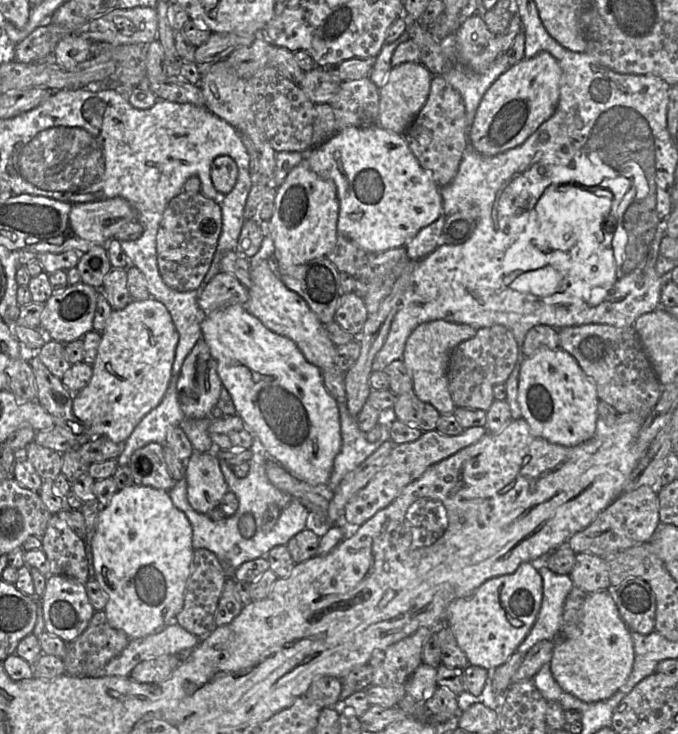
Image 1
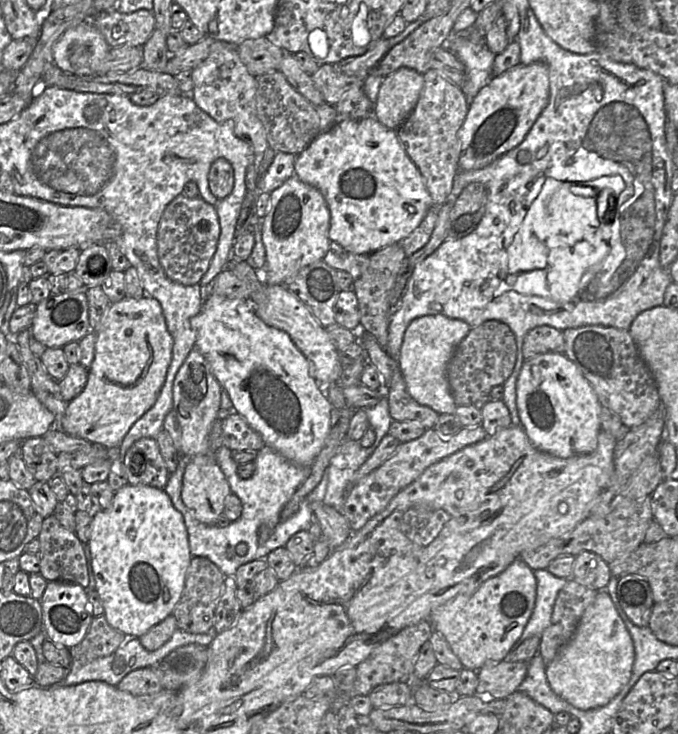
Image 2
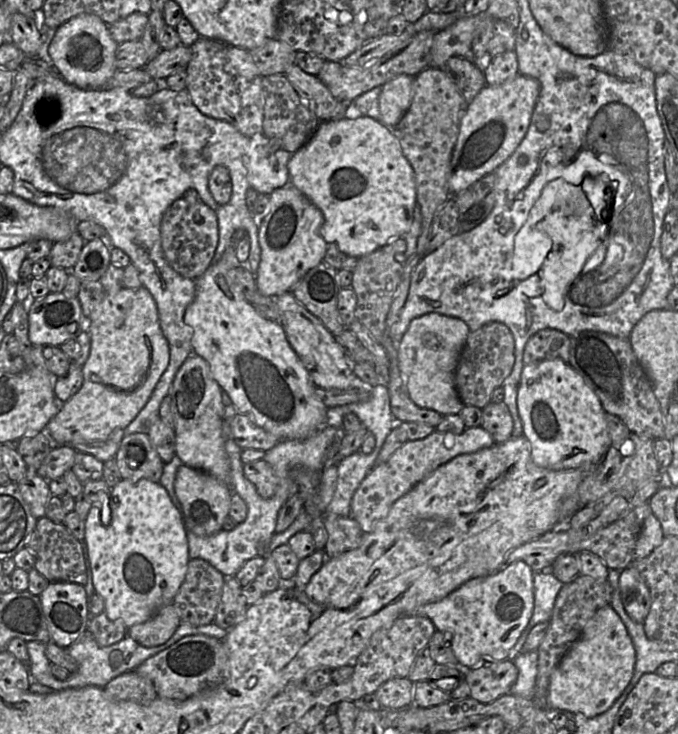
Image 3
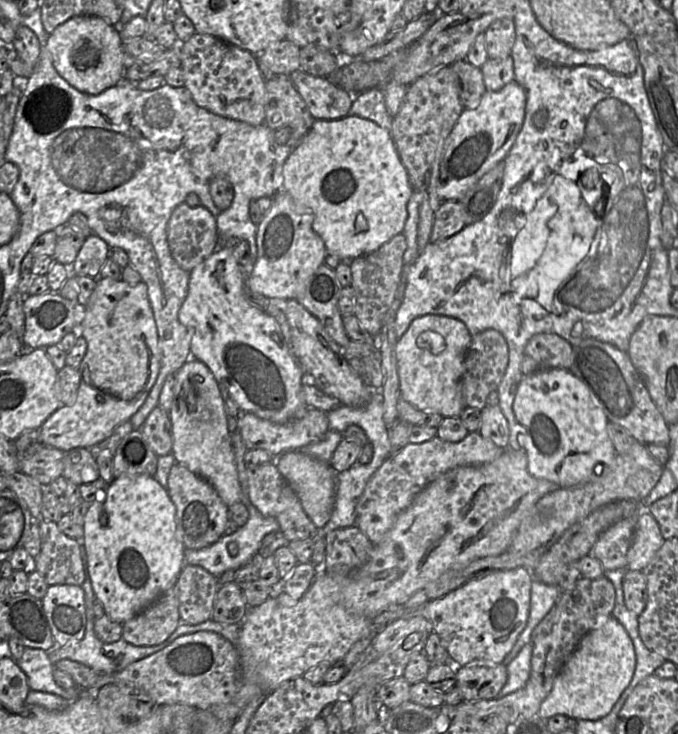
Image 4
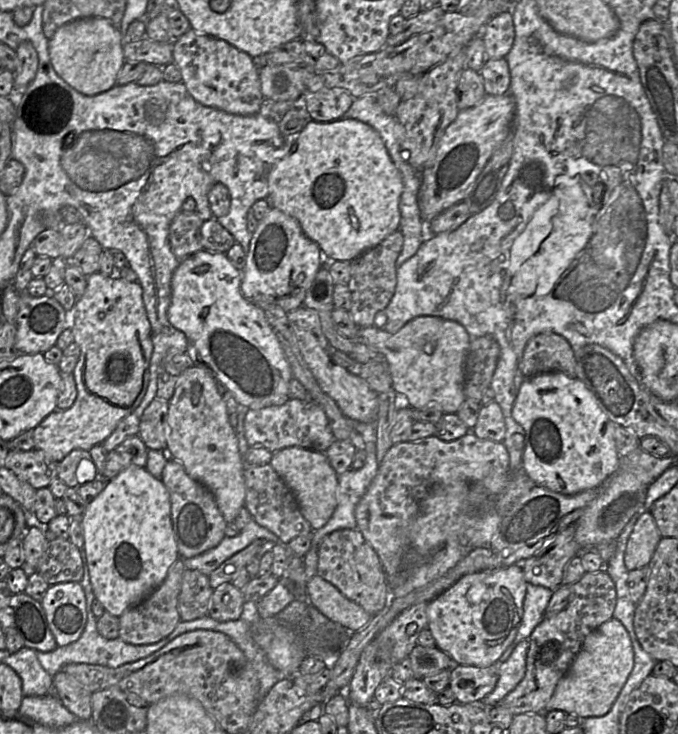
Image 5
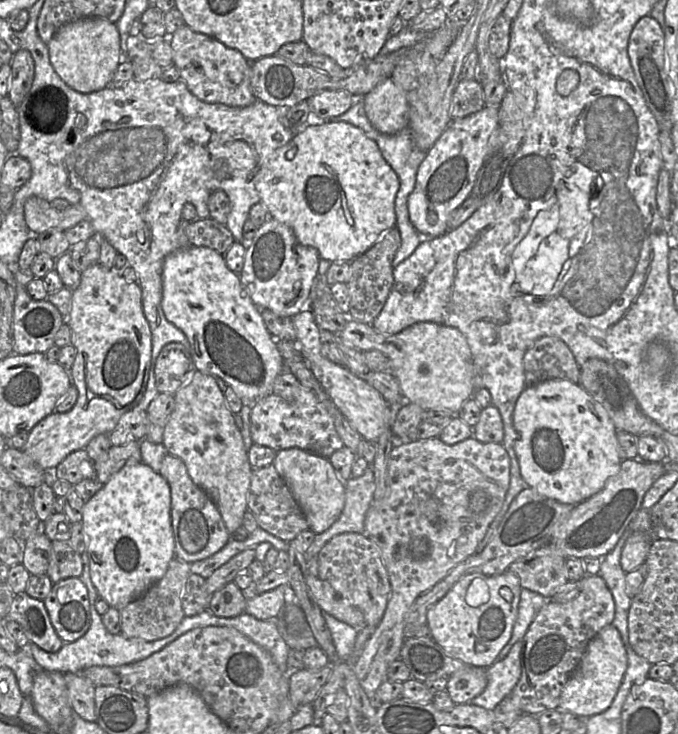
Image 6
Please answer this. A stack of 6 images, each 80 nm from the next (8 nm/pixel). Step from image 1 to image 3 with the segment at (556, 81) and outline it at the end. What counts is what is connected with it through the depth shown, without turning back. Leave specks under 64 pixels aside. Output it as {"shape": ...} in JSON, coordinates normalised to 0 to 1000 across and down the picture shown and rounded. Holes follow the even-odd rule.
{"shape":[[[768,101],[735,116],[717,114],[708,123],[678,165],[661,240],[664,266],[729,234],[760,206],[776,184],[795,127],[795,110]]]}

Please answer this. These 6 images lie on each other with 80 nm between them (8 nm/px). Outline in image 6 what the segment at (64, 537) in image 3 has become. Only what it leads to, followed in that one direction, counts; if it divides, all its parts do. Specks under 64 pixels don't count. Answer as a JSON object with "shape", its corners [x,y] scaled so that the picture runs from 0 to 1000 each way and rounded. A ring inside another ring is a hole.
{"shape":[[[77,737],[75,756],[68,783],[78,796],[119,785],[122,778],[121,760],[102,738]]]}

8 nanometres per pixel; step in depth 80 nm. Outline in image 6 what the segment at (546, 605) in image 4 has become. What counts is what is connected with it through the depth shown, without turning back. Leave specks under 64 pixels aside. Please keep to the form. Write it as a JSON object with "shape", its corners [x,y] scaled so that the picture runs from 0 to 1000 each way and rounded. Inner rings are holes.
{"shape":[[[770,801],[764,824],[764,837],[755,857],[754,868],[736,888],[732,901],[743,898],[757,879],[771,871],[782,850],[808,817],[808,815],[792,807]]]}

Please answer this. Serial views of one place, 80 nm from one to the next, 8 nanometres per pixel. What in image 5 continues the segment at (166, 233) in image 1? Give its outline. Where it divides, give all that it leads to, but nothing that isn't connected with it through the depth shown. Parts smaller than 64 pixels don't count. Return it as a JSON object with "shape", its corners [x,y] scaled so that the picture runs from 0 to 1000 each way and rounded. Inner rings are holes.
{"shape":[[[265,287],[254,300],[249,330],[255,346],[264,356],[299,341],[295,319],[299,302],[289,287]]]}

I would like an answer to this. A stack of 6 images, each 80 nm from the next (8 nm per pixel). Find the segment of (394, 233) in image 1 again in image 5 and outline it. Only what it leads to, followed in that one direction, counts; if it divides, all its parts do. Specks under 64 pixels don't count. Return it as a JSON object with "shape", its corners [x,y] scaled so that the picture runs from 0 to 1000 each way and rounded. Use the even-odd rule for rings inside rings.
{"shape":[[[516,161],[487,166],[459,163],[434,184],[431,200],[395,237],[397,264],[391,271],[401,282],[440,300],[447,317],[472,337],[479,356],[518,356],[588,312],[593,241],[550,173]]]}

